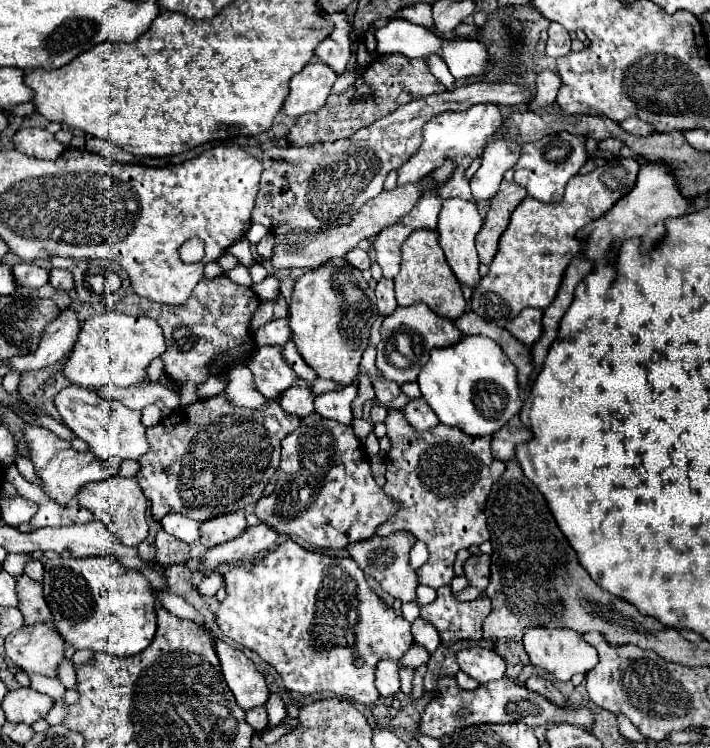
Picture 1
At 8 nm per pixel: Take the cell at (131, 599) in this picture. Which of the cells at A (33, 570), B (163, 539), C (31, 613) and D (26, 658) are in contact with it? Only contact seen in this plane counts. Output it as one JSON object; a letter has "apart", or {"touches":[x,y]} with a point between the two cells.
{"A":{"touches":[43,572]},"B":"apart","C":{"touches":[45,602]},"D":{"touches":[59,633]}}

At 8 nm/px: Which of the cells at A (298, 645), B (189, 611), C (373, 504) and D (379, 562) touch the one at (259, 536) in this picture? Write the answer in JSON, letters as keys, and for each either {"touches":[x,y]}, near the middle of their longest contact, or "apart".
{"A":{"touches":[273,548]},"B":"apart","C":{"touches":[273,527]},"D":"apart"}

